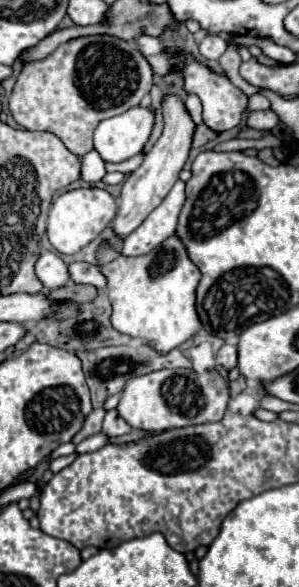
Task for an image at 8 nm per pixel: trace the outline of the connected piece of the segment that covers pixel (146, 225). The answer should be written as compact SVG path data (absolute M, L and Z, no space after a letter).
M177 180L167 198L147 216L147 220L123 240L123 256L145 256L157 244L165 242L169 236L175 234L177 218L181 206L185 202L185 182Z

